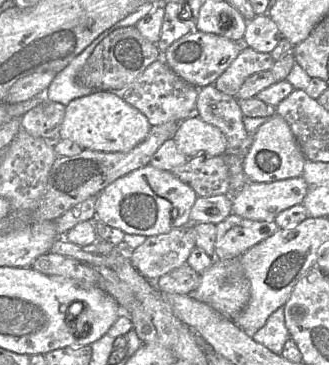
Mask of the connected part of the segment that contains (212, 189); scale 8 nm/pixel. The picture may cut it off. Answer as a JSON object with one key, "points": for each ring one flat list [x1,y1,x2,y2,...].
{"points":[[197,155,170,171,200,197,229,194,229,170,224,155]]}

